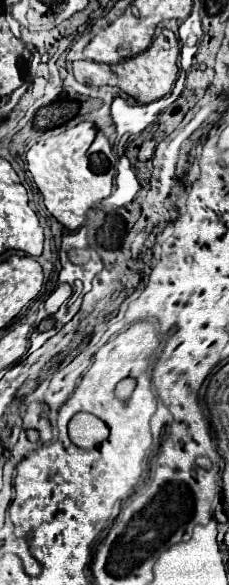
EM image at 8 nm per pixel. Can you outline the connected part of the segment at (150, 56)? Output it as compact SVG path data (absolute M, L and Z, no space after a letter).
M163 29L161 35L157 35L153 39L151 49L137 55L137 59L133 57L133 59L121 61L117 65L103 65L103 63L95 63L95 61L75 61L71 67L73 67L73 73L79 83L95 85L95 87L115 85L121 91L125 91L129 97L133 97L137 103L147 105L147 103L153 103L171 93L171 89L179 77L179 53L181 53L179 39L171 31Z

